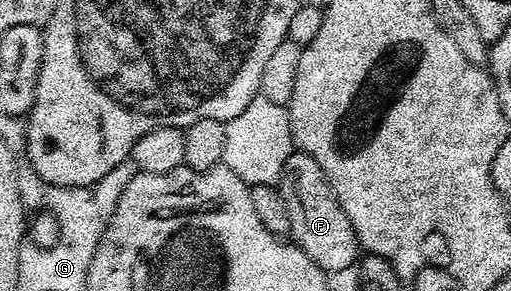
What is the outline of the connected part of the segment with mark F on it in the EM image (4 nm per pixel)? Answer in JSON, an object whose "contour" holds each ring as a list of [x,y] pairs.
{"contour":[[[300,150],[293,151],[287,162],[283,162],[279,191],[289,219],[288,235],[292,243],[301,248],[303,254],[311,258],[311,262],[315,262],[315,266],[328,274],[358,263],[359,245],[351,220],[347,218],[347,214],[343,214],[343,206],[339,206],[315,158]]]}

